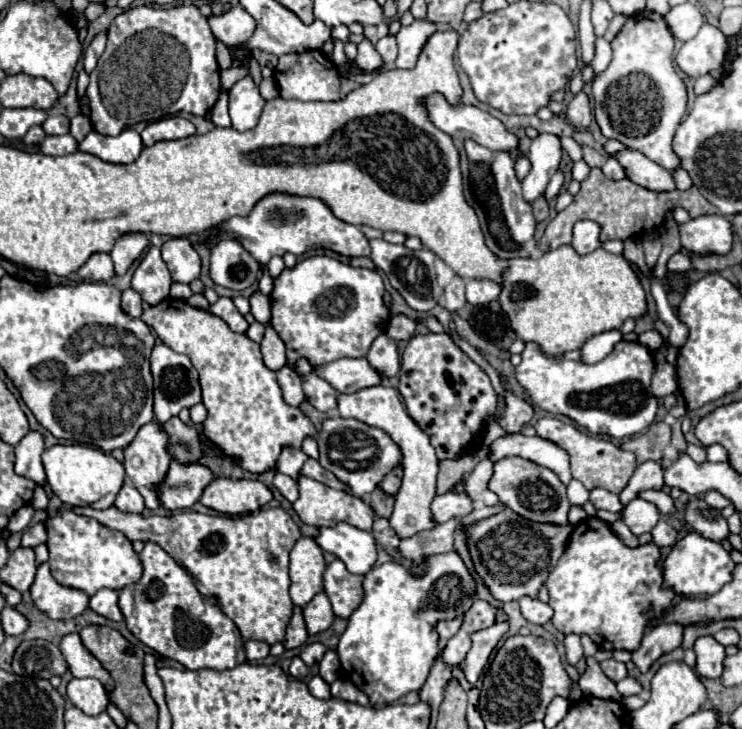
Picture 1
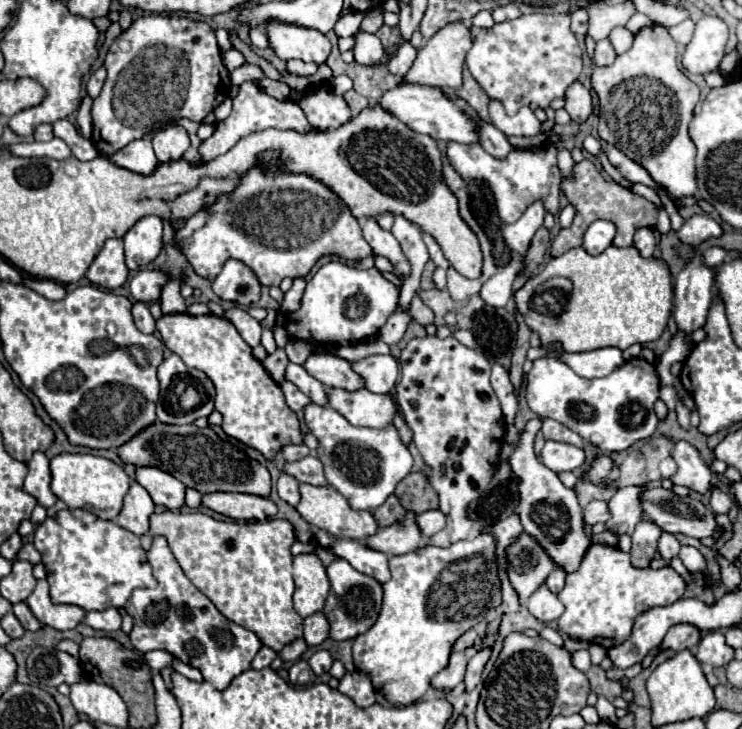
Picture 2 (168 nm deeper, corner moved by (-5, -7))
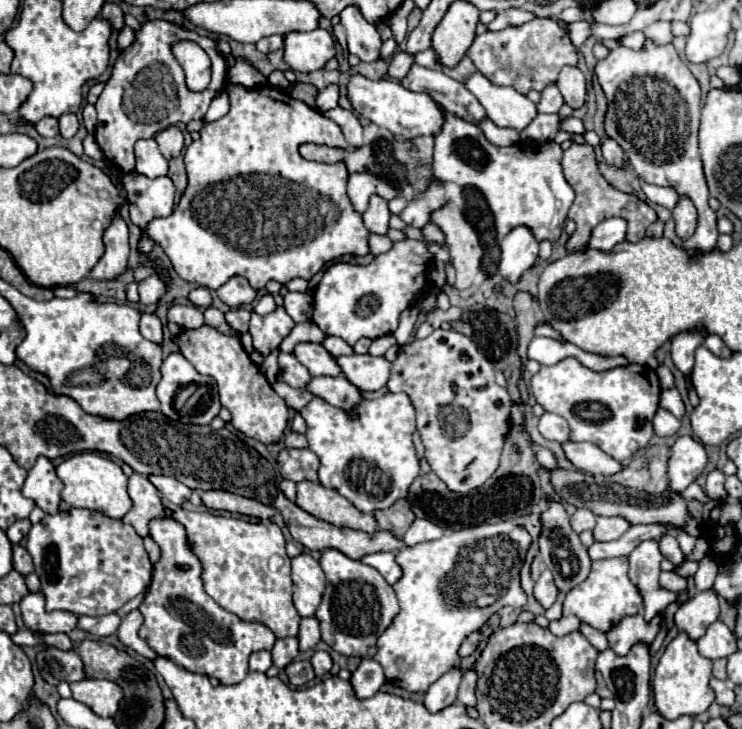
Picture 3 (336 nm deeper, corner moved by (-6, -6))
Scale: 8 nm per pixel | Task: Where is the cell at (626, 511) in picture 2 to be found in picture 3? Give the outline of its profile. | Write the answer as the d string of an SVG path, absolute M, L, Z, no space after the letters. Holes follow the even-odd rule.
M597 516L597 526L593 528L593 540L595 542L611 542L623 536L629 530L629 522L623 518L607 518L607 516Z

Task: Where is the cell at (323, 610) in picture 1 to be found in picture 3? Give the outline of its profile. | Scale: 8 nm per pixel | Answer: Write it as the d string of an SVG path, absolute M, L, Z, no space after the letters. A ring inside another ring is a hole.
M315 616L301 620L297 640L299 640L299 650L315 648L315 644L321 640L321 636L319 636L319 620Z

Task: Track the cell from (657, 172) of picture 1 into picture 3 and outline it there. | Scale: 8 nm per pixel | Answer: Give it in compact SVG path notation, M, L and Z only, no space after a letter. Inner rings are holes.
M607 138L607 140L601 144L601 150L603 150L605 162L611 164L611 166L623 166L625 160L627 160L623 148L621 148L613 138Z

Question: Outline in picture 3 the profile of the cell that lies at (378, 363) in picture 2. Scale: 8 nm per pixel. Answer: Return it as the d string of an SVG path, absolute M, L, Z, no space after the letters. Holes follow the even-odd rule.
M335 356L337 366L343 370L345 378L359 390L379 390L387 384L391 364L385 358L365 356Z

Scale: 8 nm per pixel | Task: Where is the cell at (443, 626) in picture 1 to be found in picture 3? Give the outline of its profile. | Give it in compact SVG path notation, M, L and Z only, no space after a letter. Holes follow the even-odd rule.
M471 632L471 634L463 640L463 644L461 644L461 648L459 648L459 654L461 654L461 656L473 654L475 648L477 648L477 644L479 644L479 632Z

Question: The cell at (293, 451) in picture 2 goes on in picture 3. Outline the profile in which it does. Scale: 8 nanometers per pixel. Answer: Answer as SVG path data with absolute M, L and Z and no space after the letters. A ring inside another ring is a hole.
M289 432L285 436L285 446L287 448L307 448L307 438L303 434L297 432Z

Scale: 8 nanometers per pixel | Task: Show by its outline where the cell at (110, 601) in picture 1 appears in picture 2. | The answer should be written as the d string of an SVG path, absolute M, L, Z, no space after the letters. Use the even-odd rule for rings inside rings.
M110 607L108 611L88 611L86 625L90 625L92 629L102 629L102 631L116 631L122 625L122 615L116 607Z

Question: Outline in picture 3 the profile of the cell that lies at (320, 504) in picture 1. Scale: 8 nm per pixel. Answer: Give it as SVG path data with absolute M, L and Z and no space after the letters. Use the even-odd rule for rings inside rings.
M307 480L299 482L295 504L305 512L335 526L363 530L363 532L377 530L377 522L373 514L359 512L347 498L343 498L335 490L321 486L319 482L307 482Z

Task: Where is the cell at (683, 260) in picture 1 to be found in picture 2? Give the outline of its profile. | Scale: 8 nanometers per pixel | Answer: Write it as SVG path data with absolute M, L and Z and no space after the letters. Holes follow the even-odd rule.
M710 247L702 255L704 255L704 263L708 263L708 267L716 267L716 265L724 263L724 259L726 259L726 251L720 247Z

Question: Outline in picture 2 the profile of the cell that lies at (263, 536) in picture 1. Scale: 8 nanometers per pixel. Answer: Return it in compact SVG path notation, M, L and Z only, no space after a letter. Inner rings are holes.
M164 511L152 515L148 535L164 535L184 575L226 619L252 631L262 645L278 653L284 645L302 637L302 617L292 607L290 547L296 535L290 521L216 521L204 513Z

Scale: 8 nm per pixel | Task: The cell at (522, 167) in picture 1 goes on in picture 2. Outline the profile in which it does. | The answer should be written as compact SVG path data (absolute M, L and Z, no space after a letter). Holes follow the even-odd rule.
M450 143L448 145L448 157L454 165L454 169L464 177L464 179L482 179L488 183L488 187L494 193L496 199L496 207L498 207L498 215L502 219L502 223L514 223L524 211L526 207L540 199L546 207L546 211L550 213L558 213L560 209L560 171L556 167L556 153L558 149L550 143L538 147L538 149L512 149L508 153L508 161L506 165L498 159L494 159L492 155L488 155L482 145L462 145L462 143Z

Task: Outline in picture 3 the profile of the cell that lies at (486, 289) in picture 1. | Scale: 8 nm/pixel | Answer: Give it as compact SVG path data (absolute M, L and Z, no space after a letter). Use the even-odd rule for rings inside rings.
M413 64L403 78L403 86L413 92L425 92L435 102L439 102L445 110L451 114L467 120L467 122L479 122L487 114L481 108L481 104L473 98L473 94L457 80L445 76L441 70L429 70L419 64Z

